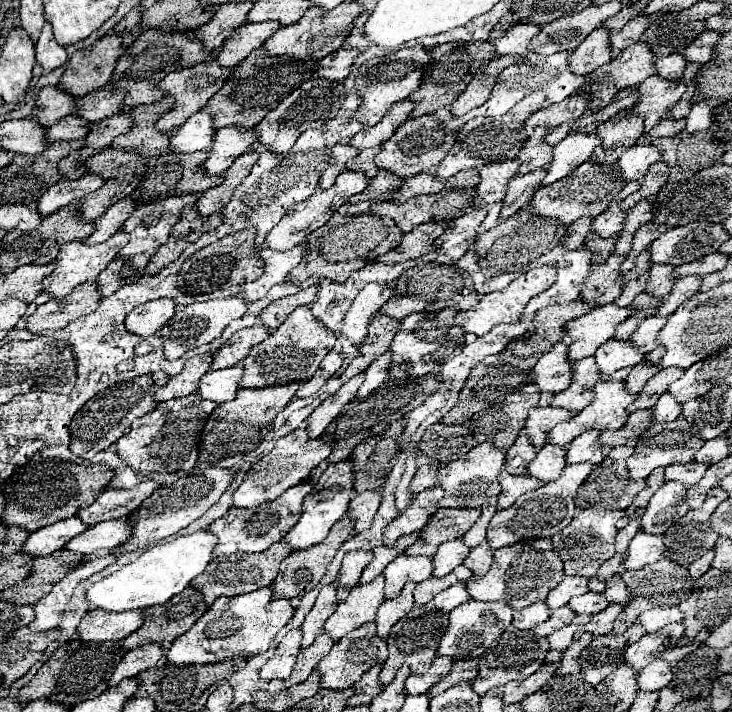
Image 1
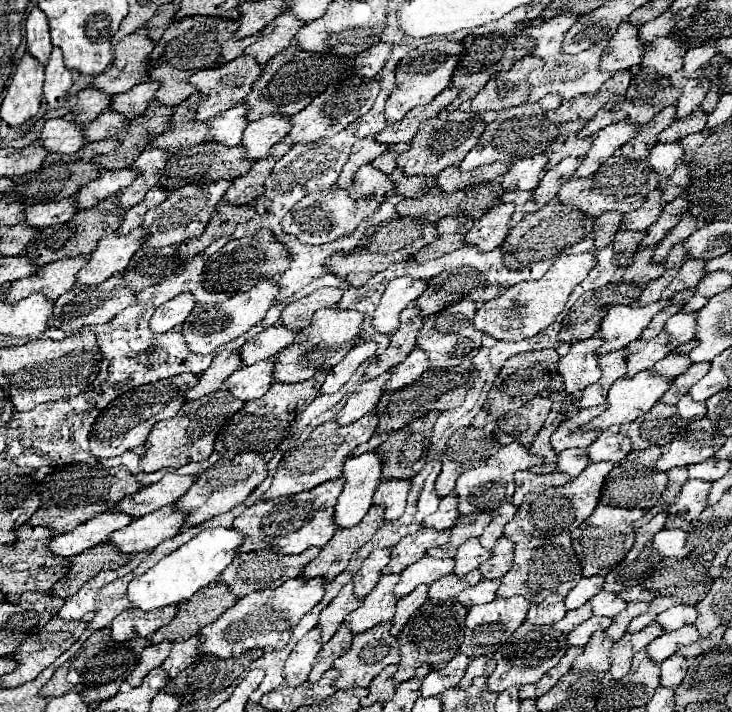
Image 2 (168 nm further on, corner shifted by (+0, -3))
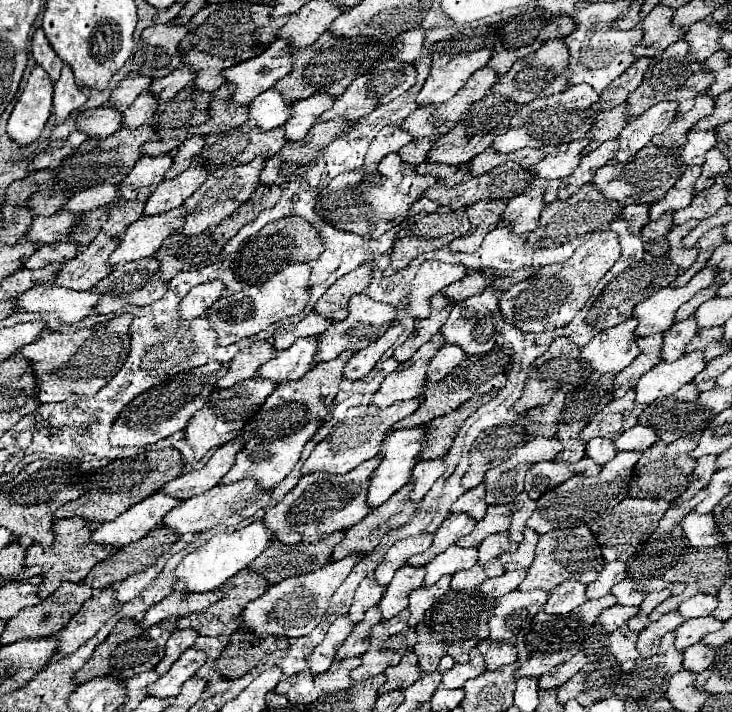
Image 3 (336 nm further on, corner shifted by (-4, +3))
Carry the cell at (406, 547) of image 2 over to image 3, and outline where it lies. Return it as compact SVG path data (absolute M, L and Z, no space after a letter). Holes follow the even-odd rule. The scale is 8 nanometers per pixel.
M451 514L441 528L433 534L433 544L423 554L415 554L409 558L409 566L425 566L431 562L437 554L445 552L449 546L453 546L461 536L469 534L477 522L469 518L469 514Z

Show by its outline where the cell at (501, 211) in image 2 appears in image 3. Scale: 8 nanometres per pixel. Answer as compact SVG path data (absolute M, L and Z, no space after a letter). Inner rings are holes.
M533 186L531 190L511 198L503 214L505 224L509 224L515 234L525 234L537 228L541 210L545 208L543 196L545 196L545 188Z

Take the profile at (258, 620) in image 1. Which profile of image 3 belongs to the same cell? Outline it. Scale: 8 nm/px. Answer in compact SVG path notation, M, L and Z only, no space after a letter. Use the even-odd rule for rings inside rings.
M351 554L339 562L329 562L325 564L321 570L317 572L309 572L303 576L295 576L295 578L287 578L275 586L269 588L269 592L265 592L261 598L249 602L249 606L243 610L245 614L241 614L241 624L239 628L245 632L251 630L257 636L267 636L267 634L277 634L277 636L291 636L291 638L299 638L305 636L305 632L315 628L315 622L321 620L321 616L327 614L329 608L329 600L335 594L335 590L343 584L343 580L347 578L347 574L359 564L359 560L363 558L363 554Z

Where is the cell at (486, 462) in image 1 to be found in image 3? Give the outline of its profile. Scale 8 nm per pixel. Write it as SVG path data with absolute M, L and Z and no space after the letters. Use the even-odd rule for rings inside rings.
M537 436L527 444L515 448L513 456L493 466L485 474L485 500L487 504L511 504L523 492L523 480L535 462L553 460L563 450L557 438Z

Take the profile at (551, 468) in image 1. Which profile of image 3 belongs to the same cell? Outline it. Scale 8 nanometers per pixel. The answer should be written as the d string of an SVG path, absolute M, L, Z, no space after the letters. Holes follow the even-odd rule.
M593 438L593 440L589 440L585 452L597 464L607 464L609 460L613 460L617 456L617 450L615 450L611 438Z

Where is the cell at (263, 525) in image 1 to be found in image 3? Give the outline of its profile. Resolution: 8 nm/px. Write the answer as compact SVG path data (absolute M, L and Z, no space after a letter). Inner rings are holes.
M381 456L359 464L355 470L351 470L343 476L335 476L335 474L307 474L307 476L303 476L299 480L299 484L283 498L283 502L279 502L275 508L265 512L265 516L263 516L265 526L275 534L275 540L279 540L283 544L297 544L301 540L319 542L337 530L347 530L347 528L355 526L371 512L371 508L367 504L367 486L369 486L369 478L373 476L373 470L377 470L377 464L381 464Z

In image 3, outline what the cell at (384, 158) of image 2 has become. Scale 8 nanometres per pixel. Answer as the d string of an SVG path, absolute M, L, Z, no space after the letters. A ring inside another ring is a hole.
M415 138L411 144L407 144L405 148L401 148L399 154L401 154L401 158L405 162L409 162L413 166L419 166L419 164L427 162L427 152L431 150L433 142L435 140L431 140L431 138L423 138L423 140L421 138Z

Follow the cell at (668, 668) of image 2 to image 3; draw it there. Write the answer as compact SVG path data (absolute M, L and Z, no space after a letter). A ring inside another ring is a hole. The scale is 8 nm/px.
M697 642L685 650L683 668L693 670L693 672L703 672L711 666L713 658L715 658L715 648L707 646L705 642Z

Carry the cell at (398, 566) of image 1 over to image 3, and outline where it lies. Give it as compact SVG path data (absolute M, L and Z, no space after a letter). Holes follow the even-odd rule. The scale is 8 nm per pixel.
M451 546L447 548L443 554L439 554L437 558L433 558L425 570L425 584L437 584L441 576L445 574L455 574L459 570L471 568L477 564L477 548L459 548L459 546Z

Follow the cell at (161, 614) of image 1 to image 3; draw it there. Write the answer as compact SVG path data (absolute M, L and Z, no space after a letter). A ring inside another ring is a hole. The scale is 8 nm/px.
M241 570L237 576L233 576L225 586L221 586L225 598L221 598L219 602L215 602L213 606L205 608L203 612L193 612L189 616L183 616L177 622L177 628L195 628L201 636L231 636L237 628L239 628L239 616L245 610L247 602L259 598L261 594L265 594L265 590L271 588L271 582L267 578L263 578L259 572L255 570Z

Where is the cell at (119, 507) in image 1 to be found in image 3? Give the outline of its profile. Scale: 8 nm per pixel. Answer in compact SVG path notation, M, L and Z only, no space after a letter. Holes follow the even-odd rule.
M235 438L233 442L223 444L221 448L215 450L211 460L201 470L187 472L187 474L167 482L167 486L163 486L161 492L171 494L175 498L191 498L191 496L197 496L197 494L217 486L219 480L233 466L233 462L235 462L237 454L241 452L241 448L243 448L243 440L241 438Z

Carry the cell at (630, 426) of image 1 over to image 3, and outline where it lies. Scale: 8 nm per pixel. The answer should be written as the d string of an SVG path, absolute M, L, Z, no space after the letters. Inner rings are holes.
M691 382L683 386L683 390L653 402L639 416L639 424L655 428L663 442L673 442L685 436L697 438L715 416L697 402L697 392L699 388Z

